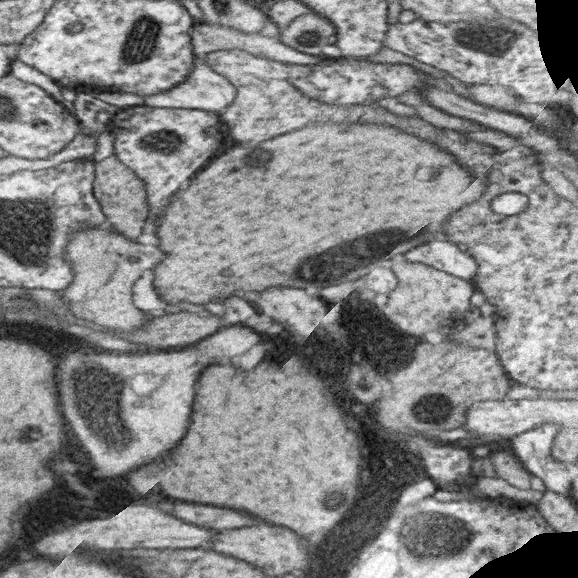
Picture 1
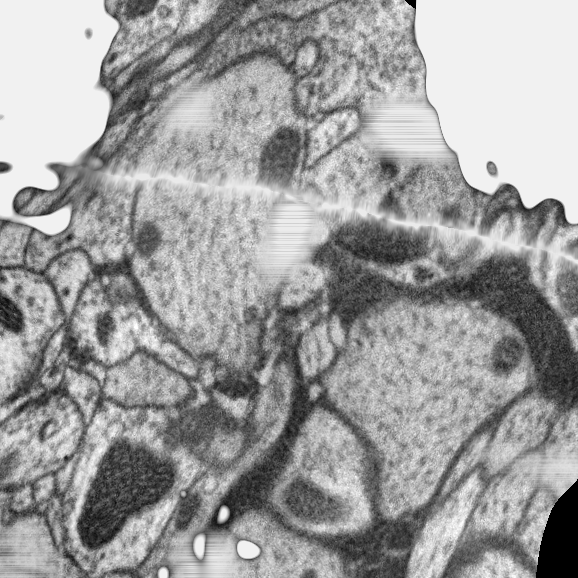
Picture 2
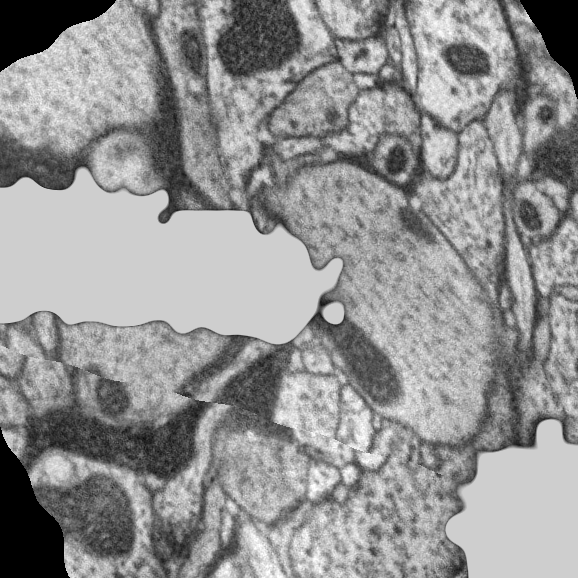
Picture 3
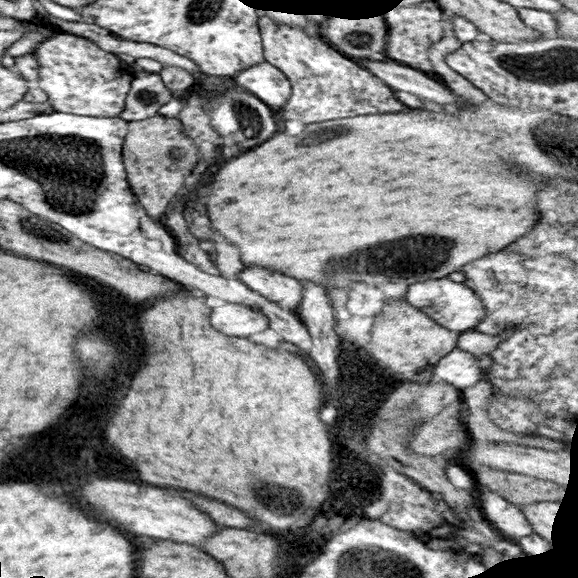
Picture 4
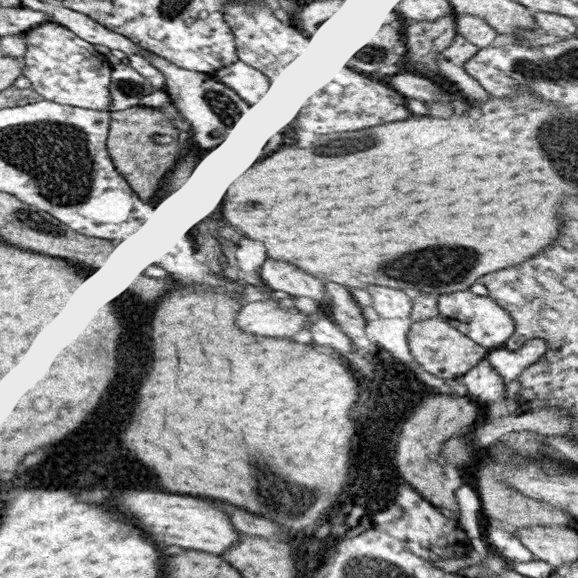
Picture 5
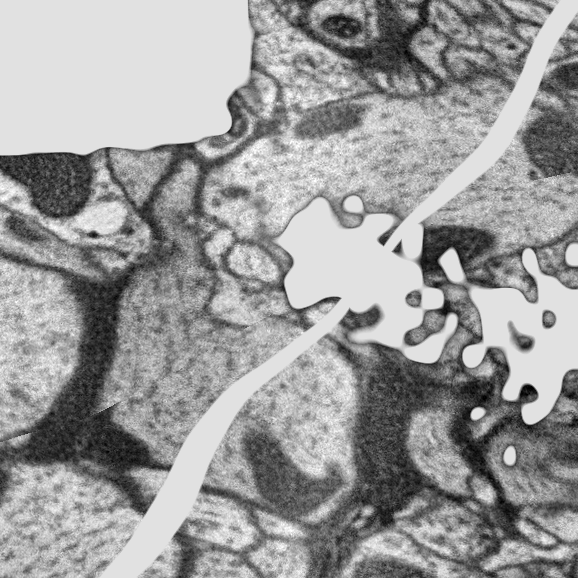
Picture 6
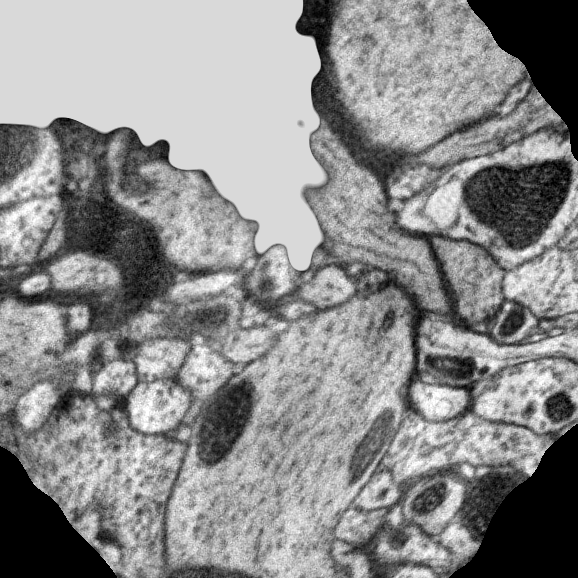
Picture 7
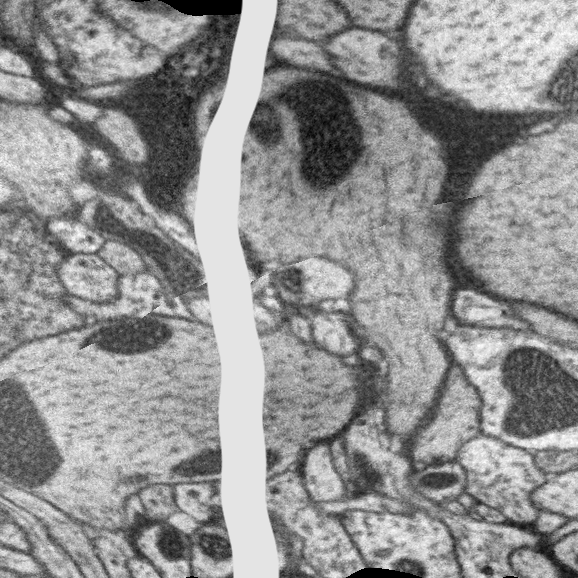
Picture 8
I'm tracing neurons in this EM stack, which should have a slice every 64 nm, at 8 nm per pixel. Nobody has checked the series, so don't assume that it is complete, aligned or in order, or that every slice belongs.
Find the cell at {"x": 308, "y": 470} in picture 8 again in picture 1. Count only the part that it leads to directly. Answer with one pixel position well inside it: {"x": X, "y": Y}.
{"x": 203, "y": 88}

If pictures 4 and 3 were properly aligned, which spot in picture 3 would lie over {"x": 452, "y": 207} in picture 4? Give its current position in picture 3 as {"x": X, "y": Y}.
{"x": 434, "y": 379}

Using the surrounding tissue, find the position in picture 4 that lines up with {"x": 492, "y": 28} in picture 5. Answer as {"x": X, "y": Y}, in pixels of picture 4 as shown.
{"x": 478, "y": 24}

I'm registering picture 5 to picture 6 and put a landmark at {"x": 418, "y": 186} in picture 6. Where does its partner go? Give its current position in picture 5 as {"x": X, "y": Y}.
{"x": 446, "y": 199}

